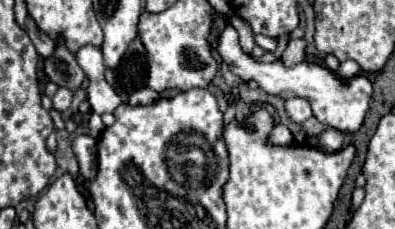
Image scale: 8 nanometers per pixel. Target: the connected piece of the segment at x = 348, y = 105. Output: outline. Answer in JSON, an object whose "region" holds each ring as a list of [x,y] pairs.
{"region":[[[227,25],[225,31],[219,35],[217,53],[221,55],[223,63],[227,63],[231,73],[235,73],[243,81],[255,79],[257,85],[263,91],[267,91],[269,95],[279,95],[281,99],[289,99],[295,95],[307,97],[311,101],[313,115],[327,127],[339,129],[343,133],[353,133],[363,125],[369,109],[373,87],[370,80],[362,74],[355,75],[351,79],[343,79],[337,73],[333,73],[331,69],[327,69],[323,65],[315,65],[315,63],[299,63],[295,67],[283,67],[281,61],[277,61],[277,63],[255,61],[251,55],[247,55],[241,49],[239,35],[231,25]]]}

